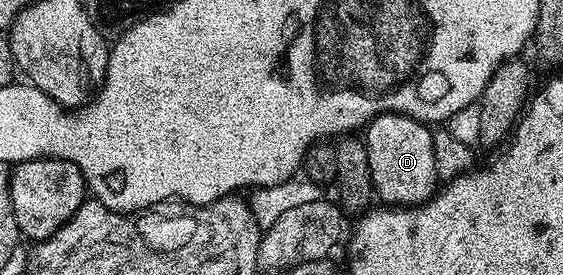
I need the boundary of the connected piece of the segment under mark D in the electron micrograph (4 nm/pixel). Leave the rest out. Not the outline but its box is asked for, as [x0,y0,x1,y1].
[364,113,440,207]

